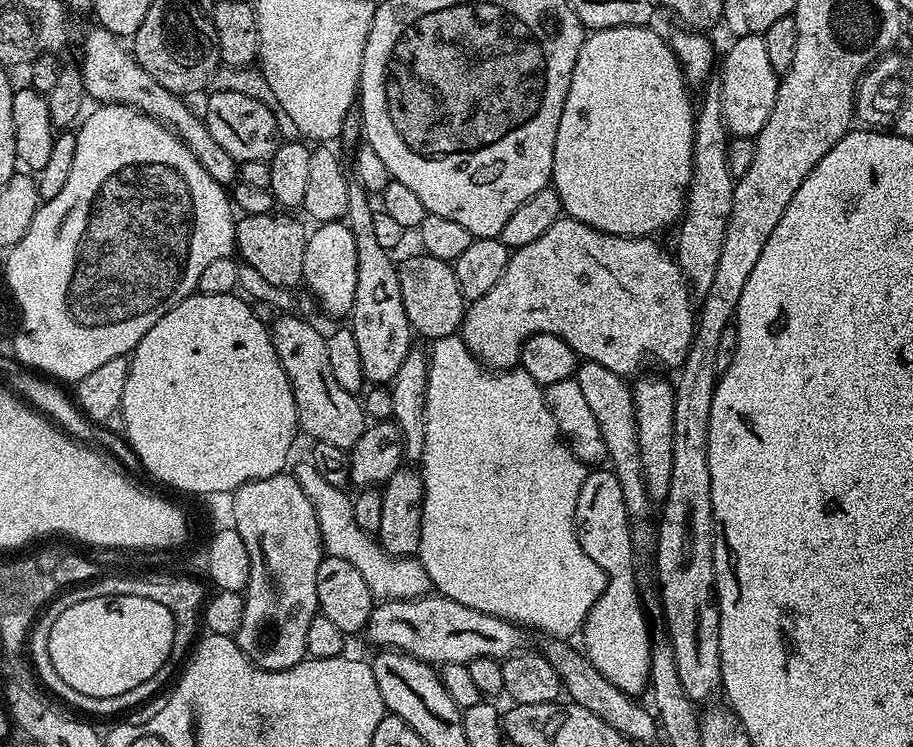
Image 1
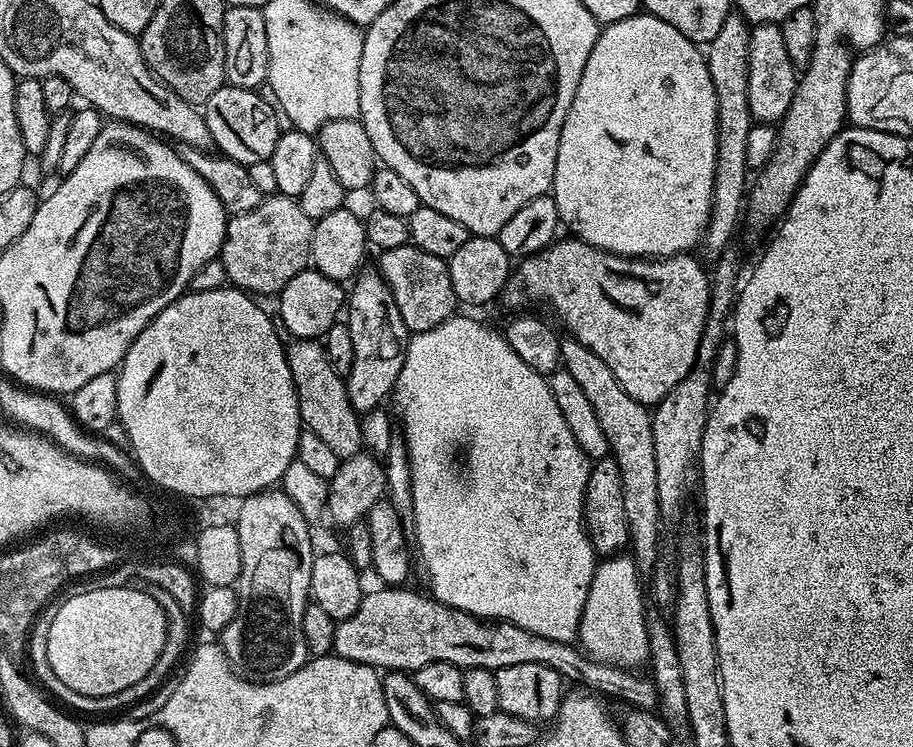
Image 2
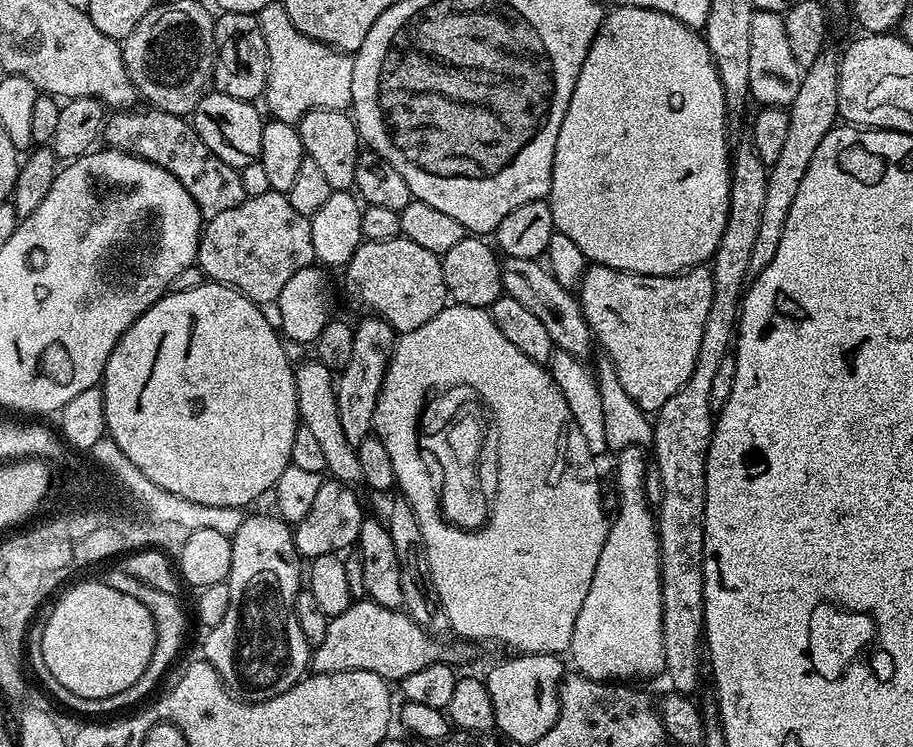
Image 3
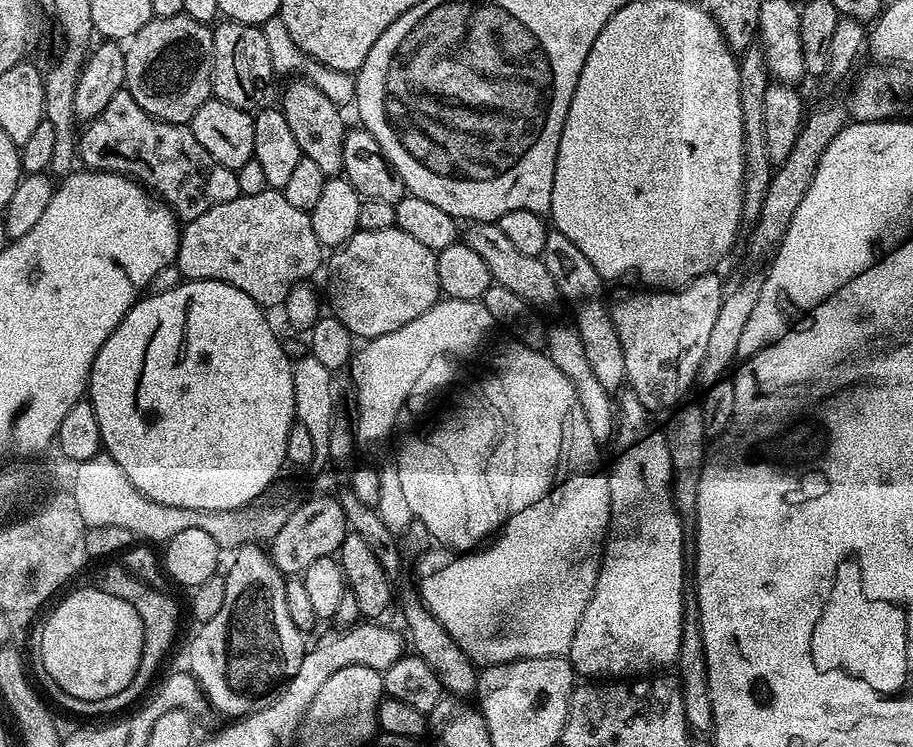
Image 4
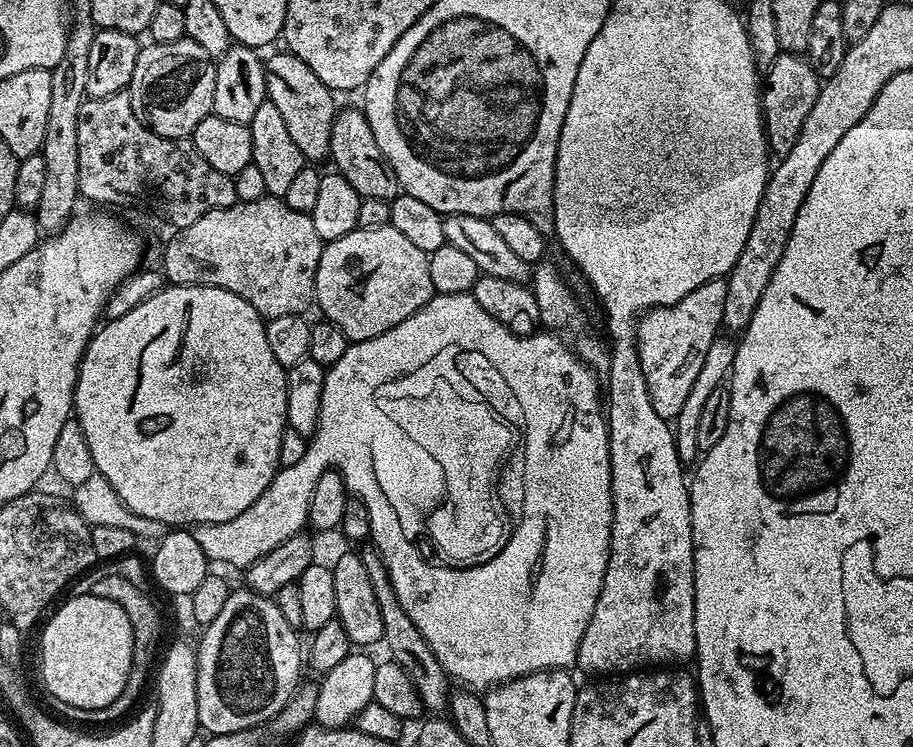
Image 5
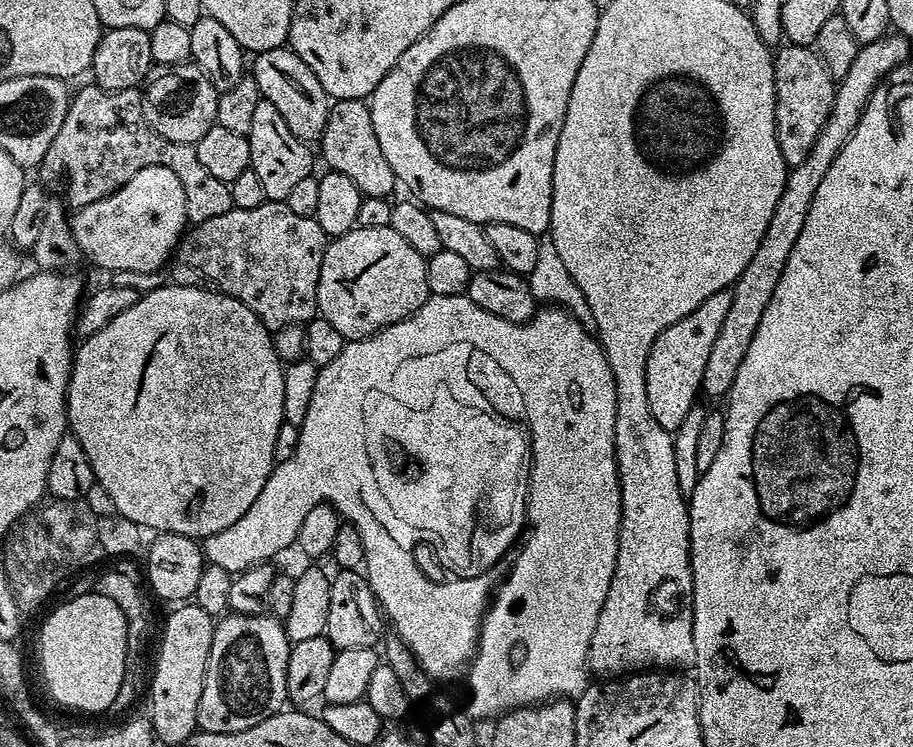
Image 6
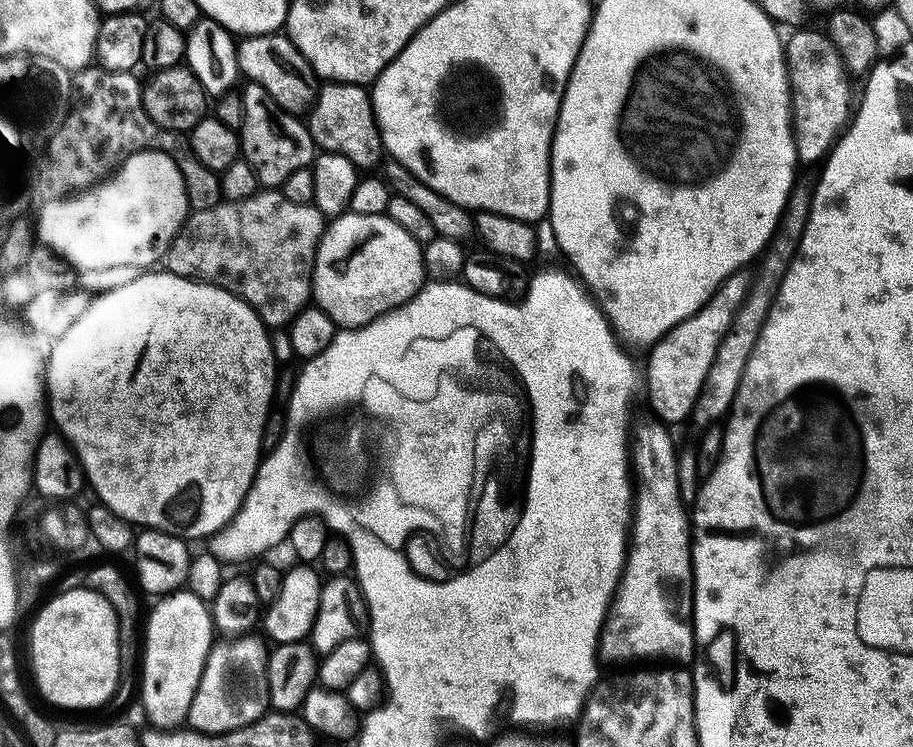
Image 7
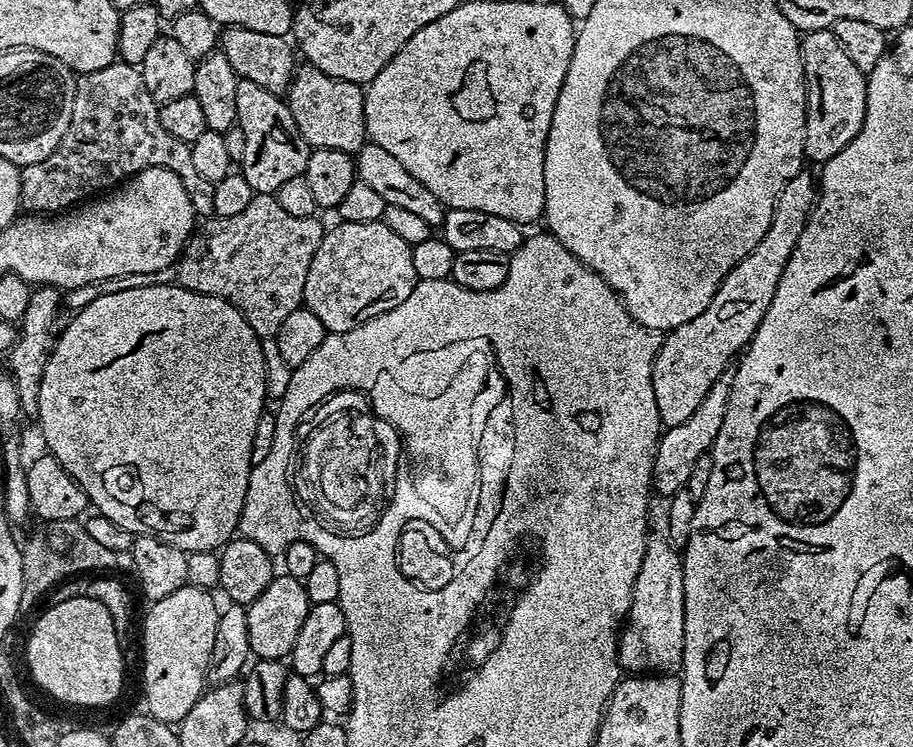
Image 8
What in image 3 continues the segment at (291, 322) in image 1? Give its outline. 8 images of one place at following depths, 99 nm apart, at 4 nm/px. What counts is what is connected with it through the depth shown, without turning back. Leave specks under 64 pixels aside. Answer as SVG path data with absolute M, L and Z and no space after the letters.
M309 358L305 364L297 363L296 401L300 411L299 423L306 430L311 430L318 447L326 454L328 472L335 479L343 480L345 484L359 485L362 481L362 466L358 462L358 454L353 444L346 438L346 430L342 430L342 418L338 416L338 398L336 397L337 381L332 371L324 363L315 358Z

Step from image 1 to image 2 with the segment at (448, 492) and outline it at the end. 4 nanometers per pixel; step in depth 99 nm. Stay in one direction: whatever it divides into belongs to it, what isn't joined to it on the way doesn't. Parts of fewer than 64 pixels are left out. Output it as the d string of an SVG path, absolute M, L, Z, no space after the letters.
M454 314L446 322L434 326L434 330L415 333L409 339L406 362L402 362L402 374L398 374L394 389L394 401L400 407L400 416L404 419L402 434L408 443L408 461L412 471L411 523L416 524L414 538L420 542L419 559L421 556L428 567L428 580L432 583L431 595L443 604L461 608L472 616L493 622L517 624L522 626L522 630L542 634L542 638L575 641L598 563L597 553L584 526L584 495L592 473L592 464L582 446L578 446L574 434L570 434L570 426L566 426L566 418L562 418L562 410L558 410L558 402L554 402L554 394L550 394L547 379L526 366L526 362L522 362L522 358L518 358L518 354L510 350L497 329L495 332L468 316L460 315Z

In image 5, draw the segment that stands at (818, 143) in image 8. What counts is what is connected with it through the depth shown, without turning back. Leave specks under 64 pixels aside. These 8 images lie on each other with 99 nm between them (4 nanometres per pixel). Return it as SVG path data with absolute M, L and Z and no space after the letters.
M781 51L774 63L767 65L766 75L762 80L762 107L764 110L764 133L768 135L768 146L773 157L779 158L794 150L794 142L798 142L798 134L802 134L802 122L818 102L818 94L822 77L812 69L803 55Z

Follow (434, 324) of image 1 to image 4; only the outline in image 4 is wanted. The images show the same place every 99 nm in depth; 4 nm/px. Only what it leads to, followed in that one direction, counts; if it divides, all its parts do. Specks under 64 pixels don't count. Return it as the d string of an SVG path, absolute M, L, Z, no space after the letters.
M387 228L386 230L370 230L369 232L357 230L345 244L340 245L331 253L332 256L327 257L326 268L328 264L328 304L331 315L336 316L342 322L342 326L346 326L346 330L352 332L353 337L360 338L364 336L365 341L378 338L382 334L390 334L390 330L398 330L402 326L406 326L406 322L414 322L414 318L418 318L418 314L426 314L426 310L430 310L430 306L434 306L436 301L441 299L442 293L440 283L438 282L438 262L436 261L436 253L431 252L426 246L422 246L422 242L418 242L415 238L410 238L410 234L406 234L400 228Z

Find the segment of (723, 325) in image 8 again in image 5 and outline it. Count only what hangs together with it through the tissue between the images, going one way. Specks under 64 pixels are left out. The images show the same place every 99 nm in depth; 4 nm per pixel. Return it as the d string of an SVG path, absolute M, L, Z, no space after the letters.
M723 279L711 280L698 290L686 294L678 303L665 308L651 308L640 317L636 326L636 349L646 374L646 390L654 410L666 421L675 421L693 389L702 362L710 344L715 342L724 322L726 283Z

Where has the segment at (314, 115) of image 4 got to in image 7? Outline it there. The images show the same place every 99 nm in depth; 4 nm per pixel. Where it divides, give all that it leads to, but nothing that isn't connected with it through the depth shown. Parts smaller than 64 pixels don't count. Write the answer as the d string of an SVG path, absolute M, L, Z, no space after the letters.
M284 34L245 36L237 43L236 61L241 73L249 81L266 90L282 110L293 114L304 114L316 103L318 77L312 67L302 58L292 41Z

